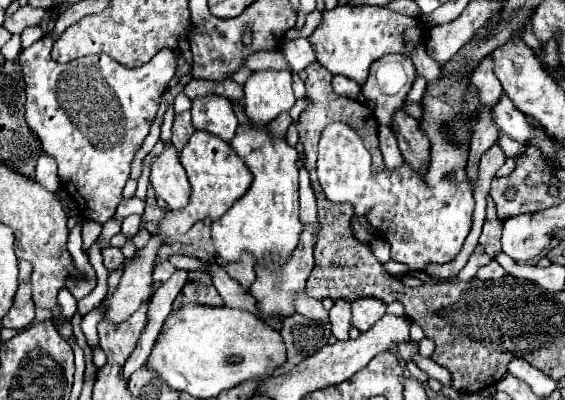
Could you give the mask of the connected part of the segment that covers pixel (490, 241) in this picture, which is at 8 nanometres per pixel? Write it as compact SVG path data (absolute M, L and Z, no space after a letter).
M490 195L486 197L487 200L487 218L483 224L483 234L479 238L479 246L483 248L485 254L495 256L497 252L501 252L501 228L503 222L497 218L495 214L495 204Z

